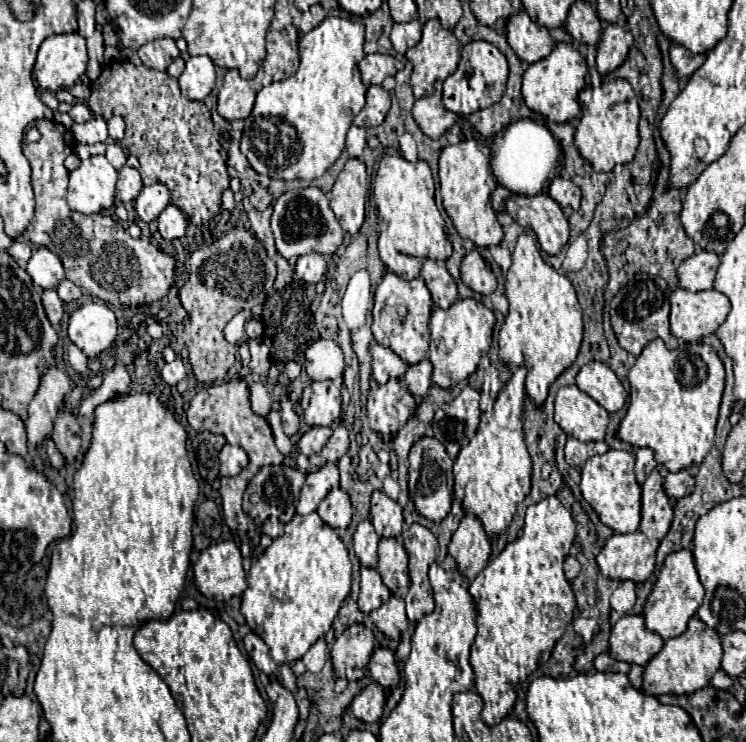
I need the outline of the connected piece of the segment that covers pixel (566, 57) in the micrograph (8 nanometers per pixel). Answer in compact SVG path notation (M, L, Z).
M556 43L556 47L552 49L552 53L536 63L532 63L526 71L524 71L524 81L522 81L522 97L524 103L536 111L542 113L544 117L564 123L564 121L572 121L574 117L580 115L580 105L578 105L578 91L584 89L586 77L588 73L588 65L584 55L570 43Z

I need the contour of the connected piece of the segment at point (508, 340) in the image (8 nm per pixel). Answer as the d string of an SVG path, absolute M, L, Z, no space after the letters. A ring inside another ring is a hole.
M522 233L518 237L518 243L512 251L512 267L506 273L506 297L510 303L510 313L502 325L498 343L500 343L500 359L508 365L526 365L528 375L526 375L526 393L534 399L534 403L544 403L548 395L548 387L552 381L572 365L576 359L576 353L582 343L582 307L576 299L574 285L570 279L562 273L558 273L552 265L548 265L538 247L536 241L530 233Z

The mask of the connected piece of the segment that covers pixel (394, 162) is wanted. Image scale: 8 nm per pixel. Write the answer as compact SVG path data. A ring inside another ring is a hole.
M402 155L382 157L376 177L372 181L372 197L378 209L378 225L380 225L378 252L386 267L388 267L388 255L420 257L420 261L414 261L416 273L408 275L402 273L404 278L408 277L406 280L419 276L424 258L446 261L453 252L452 244L444 231L444 219L436 207L434 192L432 171L426 161L418 159L416 163L410 163Z

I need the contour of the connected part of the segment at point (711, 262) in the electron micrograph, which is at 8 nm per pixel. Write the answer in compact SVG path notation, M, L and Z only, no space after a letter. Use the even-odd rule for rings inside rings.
M696 251L678 269L680 287L694 291L694 293L704 291L704 289L712 289L718 265L720 265L718 255L706 253L706 251Z

